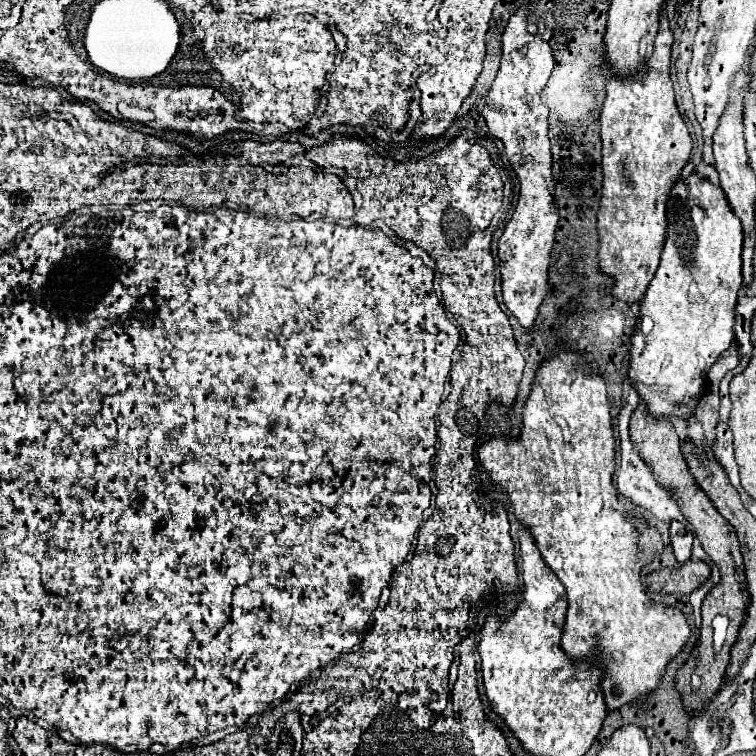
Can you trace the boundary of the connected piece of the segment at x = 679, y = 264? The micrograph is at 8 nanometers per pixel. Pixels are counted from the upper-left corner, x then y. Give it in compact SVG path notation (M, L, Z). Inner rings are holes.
M697 171L681 173L667 199L667 237L661 261L641 303L641 315L647 315L640 318L639 328L643 333L635 329L631 337L629 379L653 415L681 417L688 421L697 407L699 397L703 395L703 377L707 377L707 371L721 357L721 353L731 347L735 339L733 325L737 293L743 287L741 247L741 223L739 217L731 211L723 189L711 183L707 177L701 177Z

